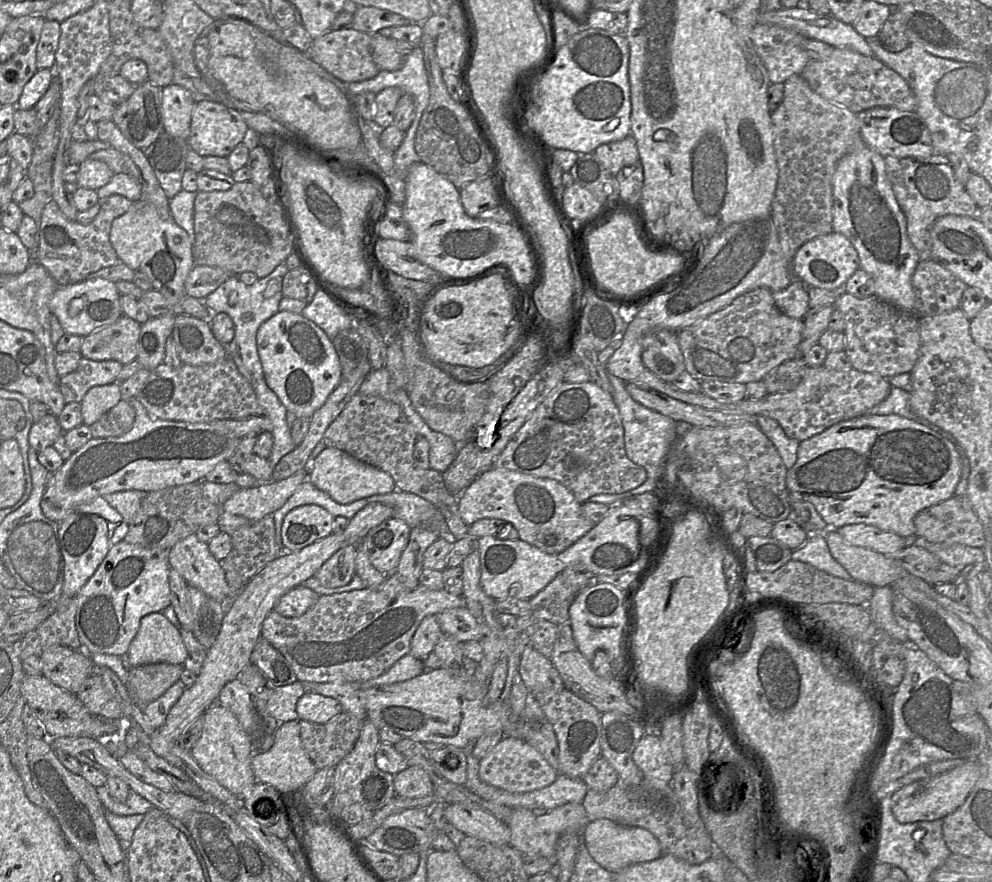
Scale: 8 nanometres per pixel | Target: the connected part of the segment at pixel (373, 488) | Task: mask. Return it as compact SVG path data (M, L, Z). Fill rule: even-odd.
M327 446L315 458L312 467L310 465L308 480L341 504L396 489L394 479L387 472L362 462L345 451Z

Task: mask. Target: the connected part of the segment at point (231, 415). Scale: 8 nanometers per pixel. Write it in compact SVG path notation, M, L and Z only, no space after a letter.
M229 357L205 365L182 364L173 368L161 364L150 370L135 400L157 419L185 422L221 421L238 438L246 434L258 436L270 432L270 421L260 406L250 382L239 372Z

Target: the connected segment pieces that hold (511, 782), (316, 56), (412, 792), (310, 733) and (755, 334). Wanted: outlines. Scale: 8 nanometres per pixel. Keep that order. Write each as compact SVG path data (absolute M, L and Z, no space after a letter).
M518 736L503 737L485 757L479 760L478 773L484 783L513 794L543 789L551 785L558 776L558 772L546 759Z
M352 28L331 30L314 39L306 52L314 62L346 84L371 79L379 73L372 59L371 35Z
M409 766L395 774L394 788L396 795L407 798L424 797L434 792L429 774L419 766Z
M341 712L326 723L299 721L302 746L317 769L335 767L353 749L362 726L354 715Z
M757 288L737 297L730 305L677 333L686 371L698 381L721 381L747 384L762 381L774 368L798 357L804 320L783 314L775 305L772 292Z

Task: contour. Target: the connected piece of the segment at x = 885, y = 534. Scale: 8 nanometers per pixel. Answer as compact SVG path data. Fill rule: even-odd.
M863 523L849 524L837 529L850 545L868 548L881 554L891 554L906 546L899 535Z

